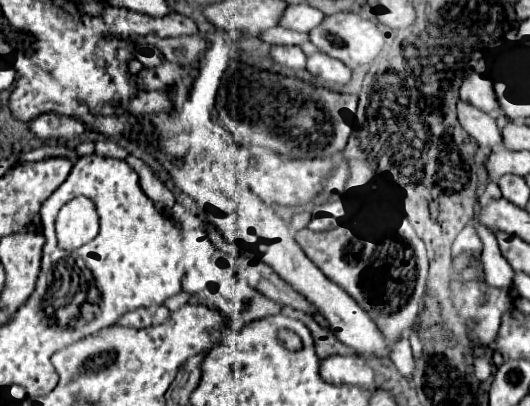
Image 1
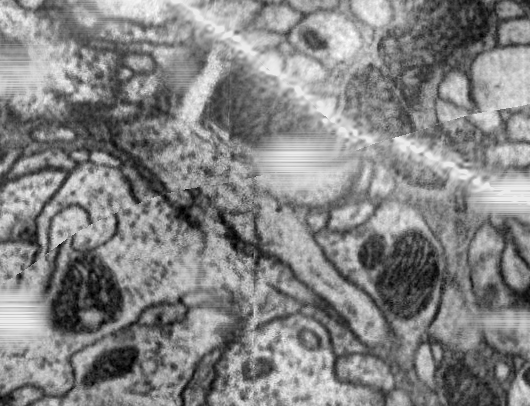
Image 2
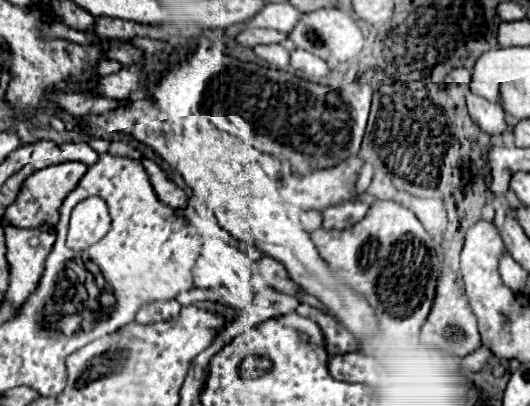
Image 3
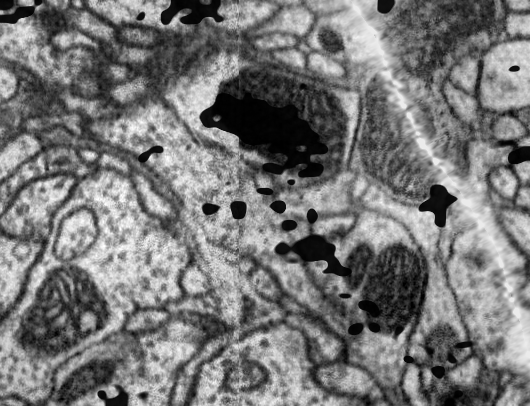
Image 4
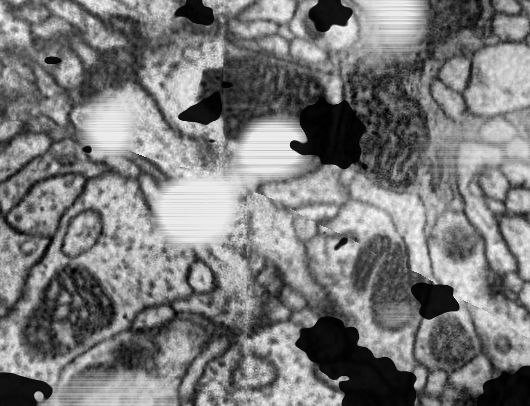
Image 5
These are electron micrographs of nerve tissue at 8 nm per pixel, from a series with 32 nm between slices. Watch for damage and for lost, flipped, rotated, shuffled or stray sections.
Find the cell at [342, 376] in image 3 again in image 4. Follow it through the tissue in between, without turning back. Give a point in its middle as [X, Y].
[340, 377]

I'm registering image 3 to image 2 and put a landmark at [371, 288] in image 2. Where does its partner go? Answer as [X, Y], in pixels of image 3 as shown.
[366, 287]

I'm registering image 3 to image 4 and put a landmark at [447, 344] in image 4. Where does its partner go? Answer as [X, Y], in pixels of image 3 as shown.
[457, 335]

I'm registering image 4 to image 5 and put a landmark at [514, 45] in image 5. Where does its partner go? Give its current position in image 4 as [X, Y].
[522, 43]

